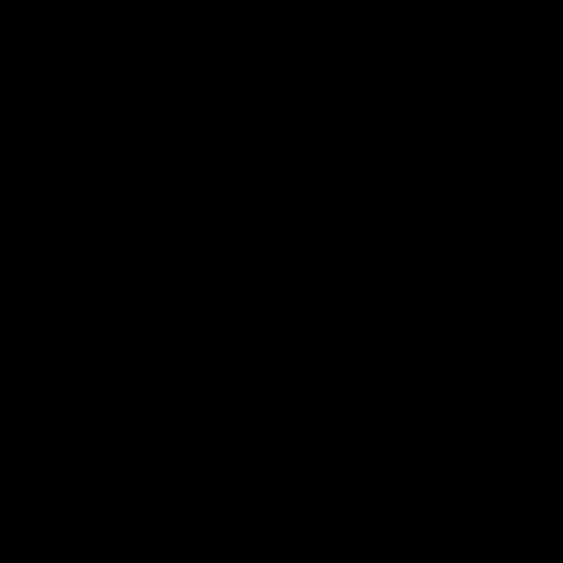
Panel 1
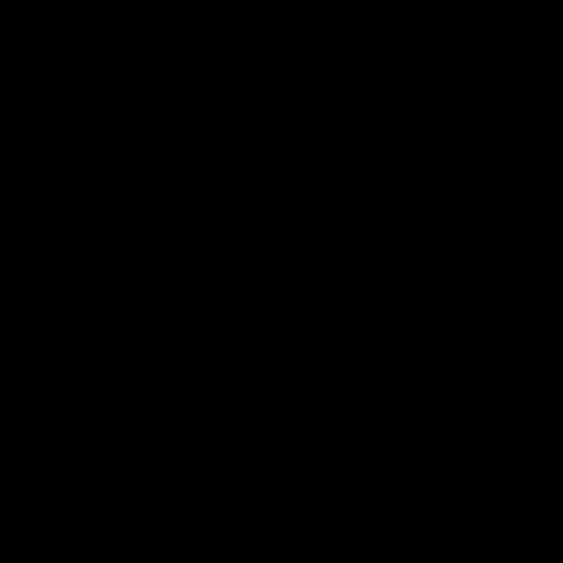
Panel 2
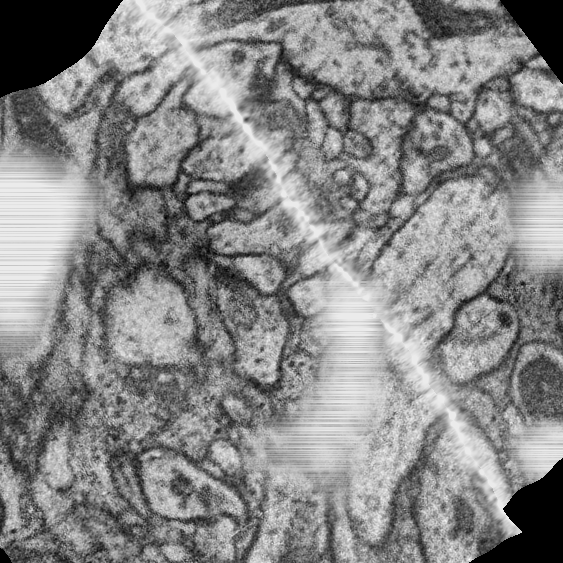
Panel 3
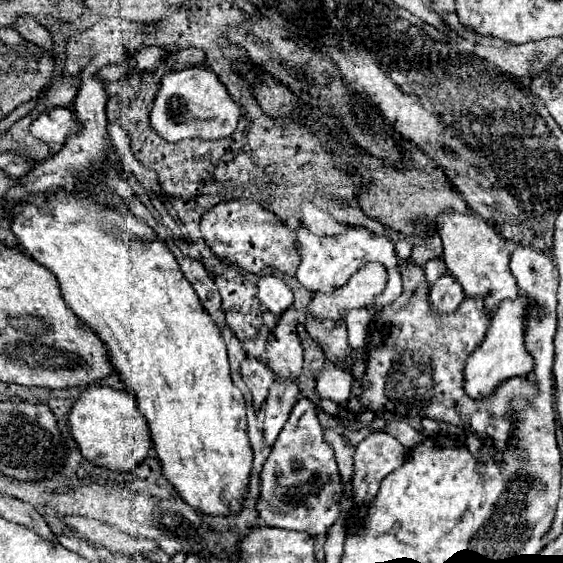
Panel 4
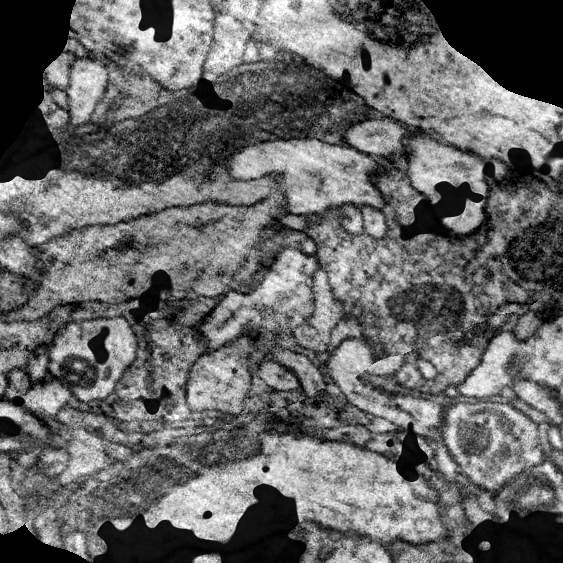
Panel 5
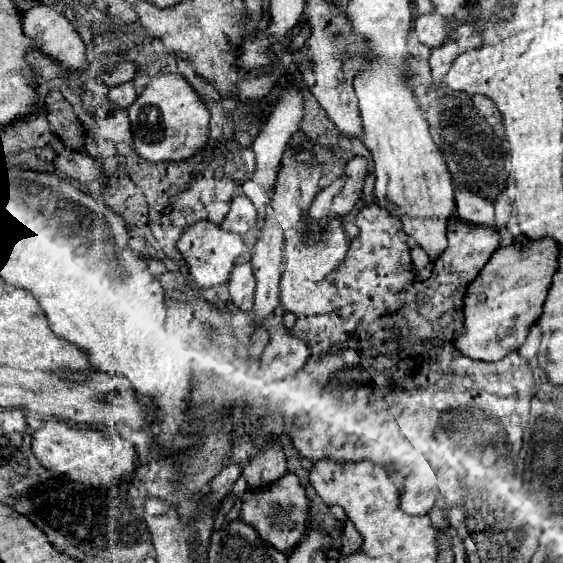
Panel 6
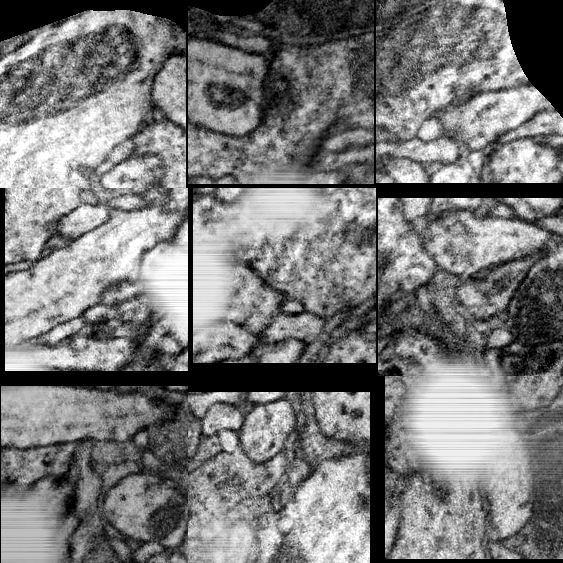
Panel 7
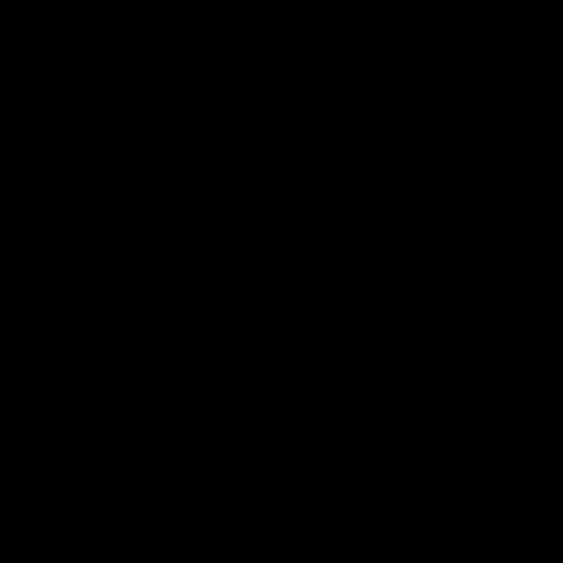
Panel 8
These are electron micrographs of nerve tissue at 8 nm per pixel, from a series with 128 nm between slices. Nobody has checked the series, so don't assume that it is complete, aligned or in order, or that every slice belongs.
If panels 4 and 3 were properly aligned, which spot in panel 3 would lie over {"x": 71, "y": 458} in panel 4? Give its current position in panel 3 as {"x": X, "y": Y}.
{"x": 529, "y": 360}

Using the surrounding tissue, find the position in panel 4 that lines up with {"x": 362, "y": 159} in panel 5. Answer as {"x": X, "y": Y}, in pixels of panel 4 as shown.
{"x": 502, "y": 237}

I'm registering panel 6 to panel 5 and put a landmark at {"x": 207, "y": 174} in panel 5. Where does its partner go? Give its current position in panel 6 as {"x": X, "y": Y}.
{"x": 369, "y": 111}

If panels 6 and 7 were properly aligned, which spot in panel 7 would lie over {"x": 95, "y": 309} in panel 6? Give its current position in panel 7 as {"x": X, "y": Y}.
{"x": 357, "y": 534}

